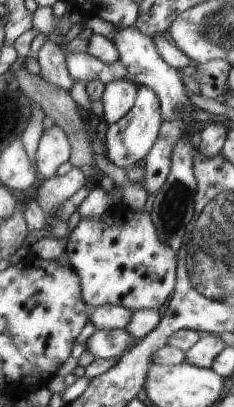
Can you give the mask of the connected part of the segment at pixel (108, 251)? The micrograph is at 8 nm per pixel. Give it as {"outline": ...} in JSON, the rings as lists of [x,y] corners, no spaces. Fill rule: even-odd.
{"outline":[[[116,205],[99,217],[82,217],[70,231],[65,251],[71,267],[80,277],[81,298],[88,307],[108,304],[127,307],[132,311],[148,308],[163,310],[172,295],[177,277],[178,253],[160,241],[151,213],[136,213],[127,206]]]}

